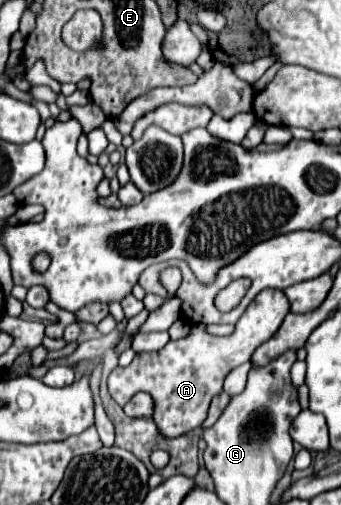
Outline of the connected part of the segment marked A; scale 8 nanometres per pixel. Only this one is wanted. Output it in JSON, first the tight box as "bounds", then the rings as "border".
{"bounds":[108,291,290,438],"border":[[[260,291],[238,319],[236,331],[230,337],[214,337],[204,331],[204,325],[192,325],[188,337],[168,341],[166,347],[154,353],[136,353],[128,367],[116,367],[108,377],[108,391],[120,407],[140,391],[150,393],[155,404],[153,418],[160,433],[167,438],[180,437],[204,423],[210,399],[222,391],[226,373],[250,361],[256,347],[278,331],[288,311],[290,303],[284,291]]]}

